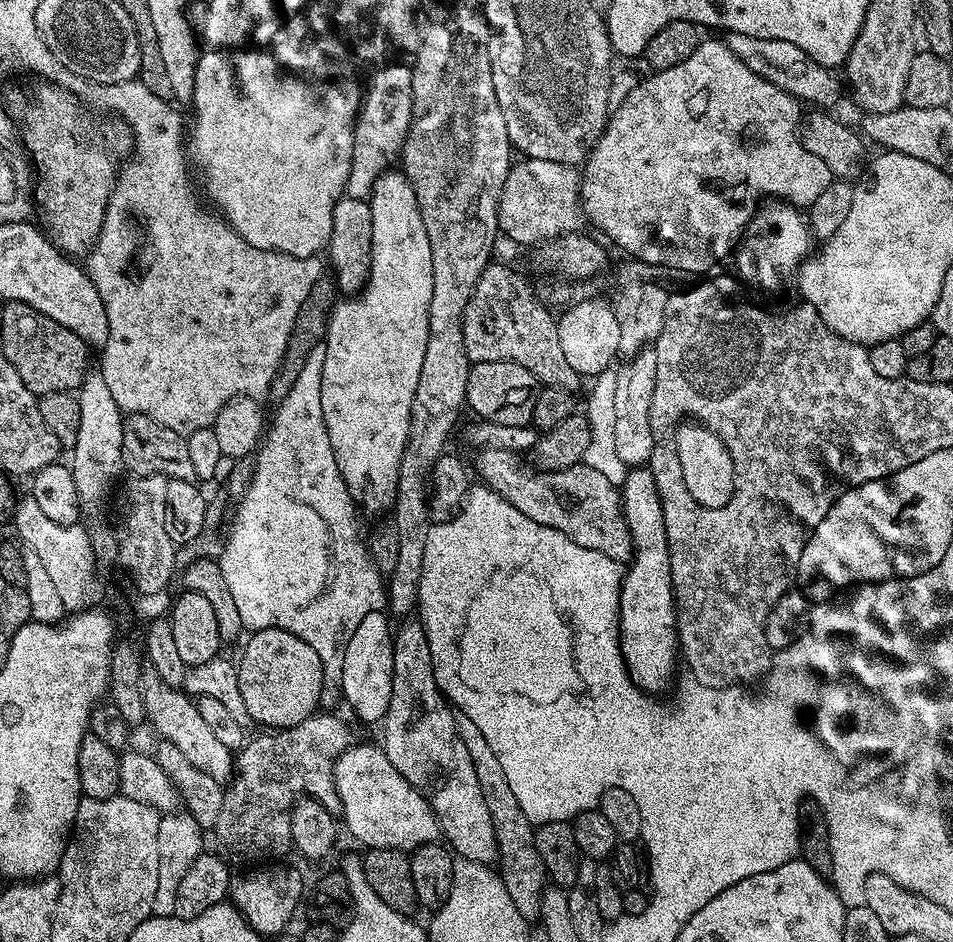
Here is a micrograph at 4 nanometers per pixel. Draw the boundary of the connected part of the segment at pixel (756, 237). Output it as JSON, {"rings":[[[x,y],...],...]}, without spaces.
{"rings":[[[770,202],[757,209],[751,222],[745,228],[741,241],[737,244],[732,263],[736,270],[737,279],[743,284],[746,283],[762,292],[778,292],[784,283],[799,273],[800,265],[804,263],[811,251],[811,231],[807,226],[805,217],[799,209],[792,207],[787,202]]]}

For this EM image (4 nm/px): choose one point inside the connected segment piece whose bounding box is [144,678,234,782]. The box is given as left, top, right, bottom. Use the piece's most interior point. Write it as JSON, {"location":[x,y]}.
{"location":[174,715]}

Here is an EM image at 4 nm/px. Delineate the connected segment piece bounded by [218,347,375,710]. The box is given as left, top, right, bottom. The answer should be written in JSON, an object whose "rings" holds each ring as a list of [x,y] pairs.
{"rings":[[[323,347],[315,348],[310,354],[310,358],[306,358],[306,366],[302,366],[302,374],[298,374],[298,382],[294,382],[294,386],[290,386],[290,394],[286,394],[284,400],[279,401],[275,405],[276,417],[271,417],[270,423],[266,428],[266,435],[263,437],[262,443],[259,445],[258,451],[255,453],[254,459],[256,462],[256,469],[254,470],[254,478],[250,482],[250,486],[246,490],[246,494],[241,498],[240,505],[236,507],[236,516],[232,520],[232,528],[228,532],[228,541],[224,547],[224,553],[218,557],[218,563],[222,574],[226,578],[226,586],[230,586],[230,598],[234,598],[234,606],[238,606],[238,615],[242,618],[245,629],[257,630],[261,628],[277,628],[278,630],[289,631],[290,634],[297,635],[302,642],[306,642],[307,646],[318,654],[322,662],[322,670],[328,668],[328,692],[321,692],[319,707],[324,710],[332,710],[337,703],[338,705],[342,700],[342,693],[340,687],[342,686],[342,658],[344,656],[336,656],[336,648],[332,648],[332,636],[328,636],[328,616],[336,616],[336,620],[340,620],[340,616],[344,616],[344,620],[348,620],[348,624],[354,624],[358,626],[358,622],[362,622],[360,618],[360,612],[372,612],[372,570],[375,565],[373,559],[369,555],[369,551],[366,547],[365,541],[362,539],[362,532],[360,536],[360,524],[356,521],[356,515],[358,515],[358,509],[356,503],[350,498],[350,494],[346,490],[346,482],[342,482],[342,474],[338,474],[338,466],[334,462],[334,454],[332,453],[332,447],[330,446],[330,434],[326,434],[326,426],[324,425],[324,419],[322,418],[322,362],[324,361],[324,350]]]}

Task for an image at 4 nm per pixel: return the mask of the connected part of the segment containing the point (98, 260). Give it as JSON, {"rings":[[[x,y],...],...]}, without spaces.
{"rings":[[[139,79],[127,80],[124,84],[98,84],[91,89],[92,100],[100,108],[109,108],[109,113],[115,114],[132,128],[134,137],[134,155],[127,165],[128,172],[121,171],[120,185],[111,189],[111,197],[117,209],[127,207],[138,208],[139,212],[147,216],[149,230],[134,232],[134,234],[117,235],[114,239],[102,238],[102,232],[98,234],[96,243],[86,253],[86,271],[90,282],[102,294],[102,302],[106,306],[106,318],[110,322],[110,334],[106,338],[102,349],[98,370],[106,378],[106,386],[110,386],[110,394],[114,394],[114,402],[118,402],[120,411],[125,414],[148,416],[156,420],[162,426],[170,430],[187,434],[199,428],[211,428],[216,416],[222,410],[226,402],[233,400],[235,396],[263,397],[276,371],[280,369],[282,358],[288,349],[288,340],[294,330],[294,322],[298,318],[298,310],[302,302],[306,302],[306,294],[321,279],[319,259],[316,256],[283,256],[281,252],[263,252],[254,246],[250,246],[238,235],[231,224],[225,222],[219,215],[204,216],[202,209],[196,205],[192,197],[192,184],[188,181],[189,157],[186,155],[186,124],[180,121],[180,116],[171,107],[169,101],[158,98]]]}

